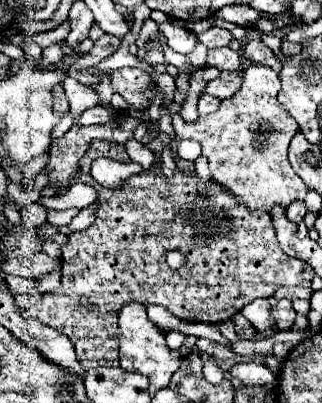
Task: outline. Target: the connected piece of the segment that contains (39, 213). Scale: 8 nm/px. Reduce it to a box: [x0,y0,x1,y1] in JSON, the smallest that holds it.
[21,204,47,228]

